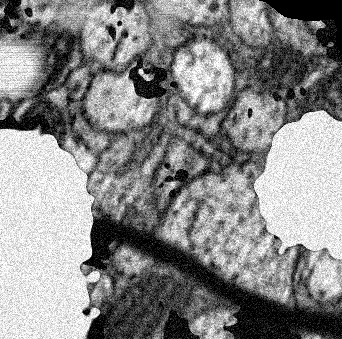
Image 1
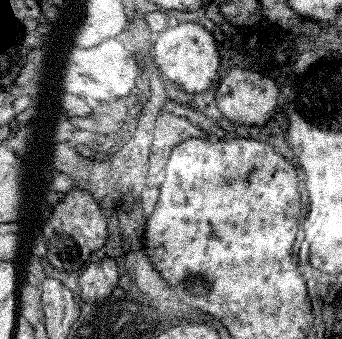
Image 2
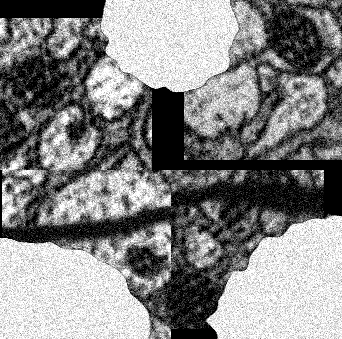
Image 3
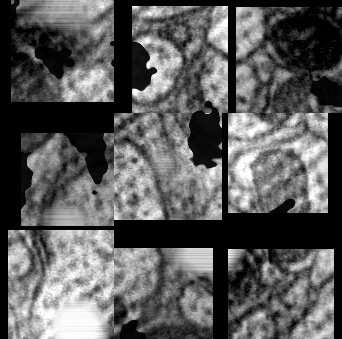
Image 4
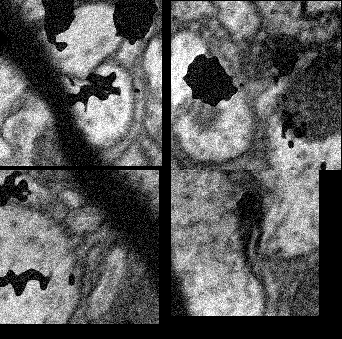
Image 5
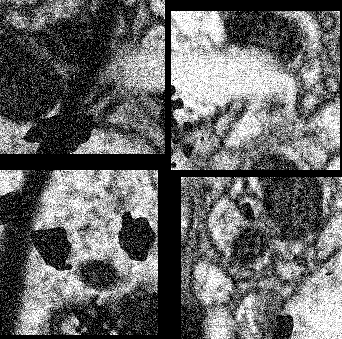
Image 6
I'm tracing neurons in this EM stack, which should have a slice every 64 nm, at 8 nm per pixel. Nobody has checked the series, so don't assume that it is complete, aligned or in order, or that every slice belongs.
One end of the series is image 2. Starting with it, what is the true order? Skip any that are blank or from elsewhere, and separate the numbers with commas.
2, 4, 1, 6, 3, 5

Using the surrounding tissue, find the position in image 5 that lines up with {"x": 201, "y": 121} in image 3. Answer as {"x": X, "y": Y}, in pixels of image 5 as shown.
{"x": 105, "y": 127}

